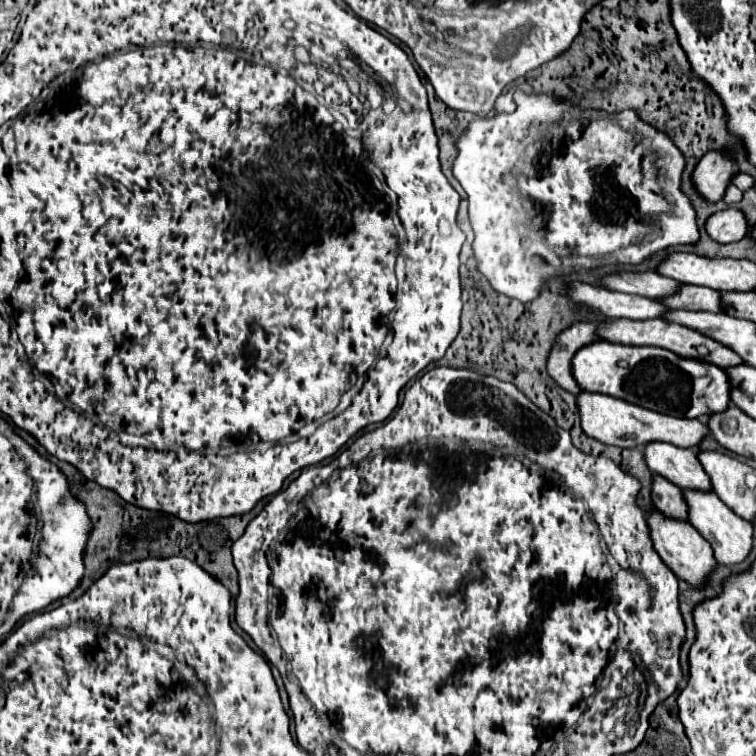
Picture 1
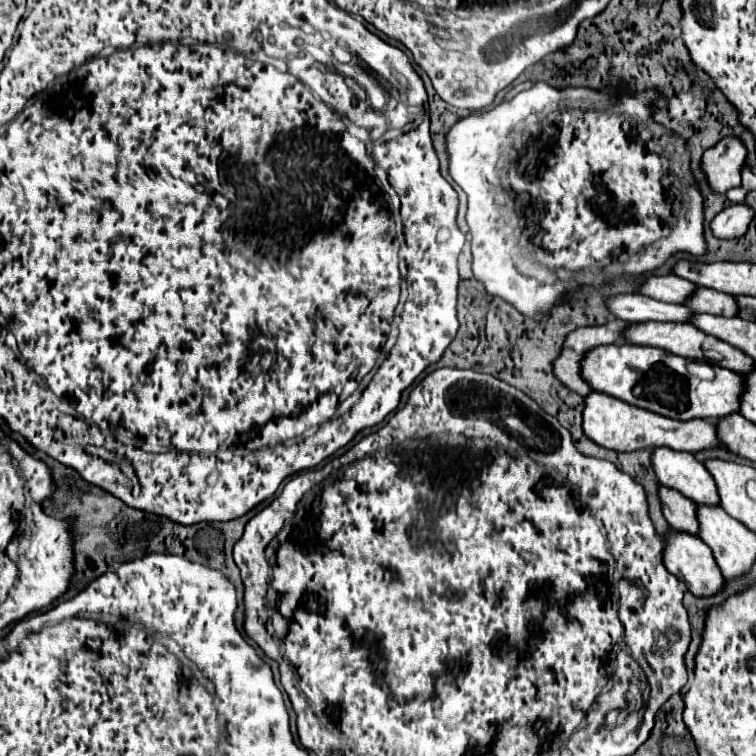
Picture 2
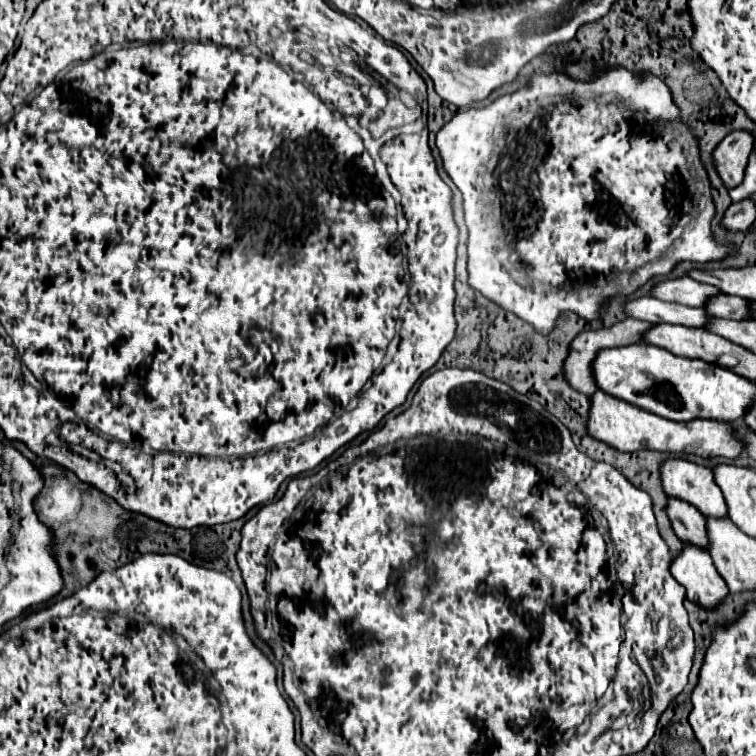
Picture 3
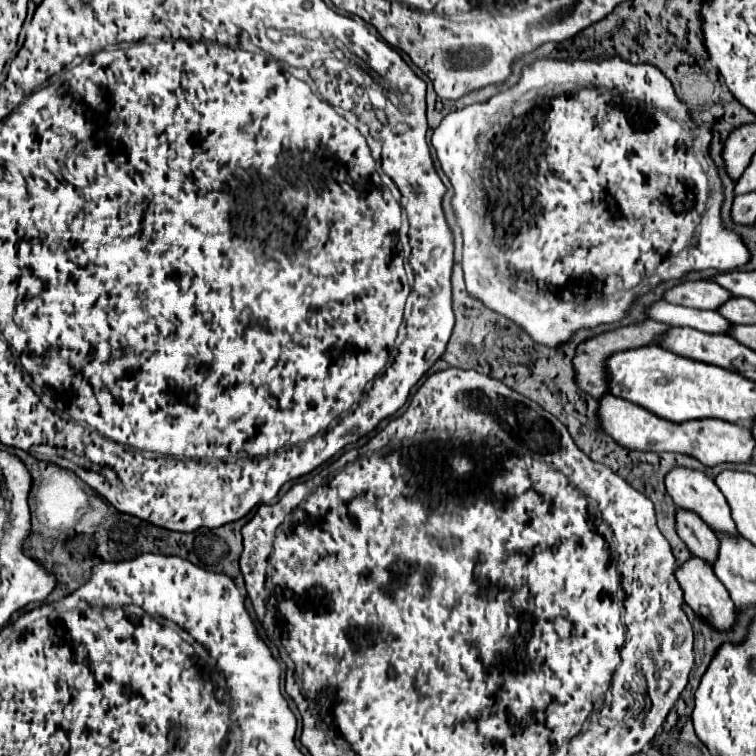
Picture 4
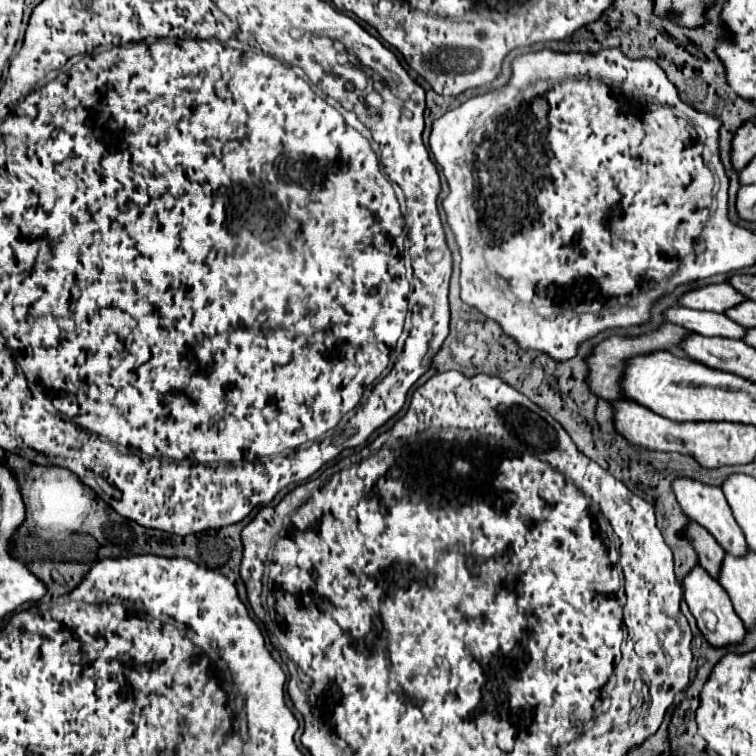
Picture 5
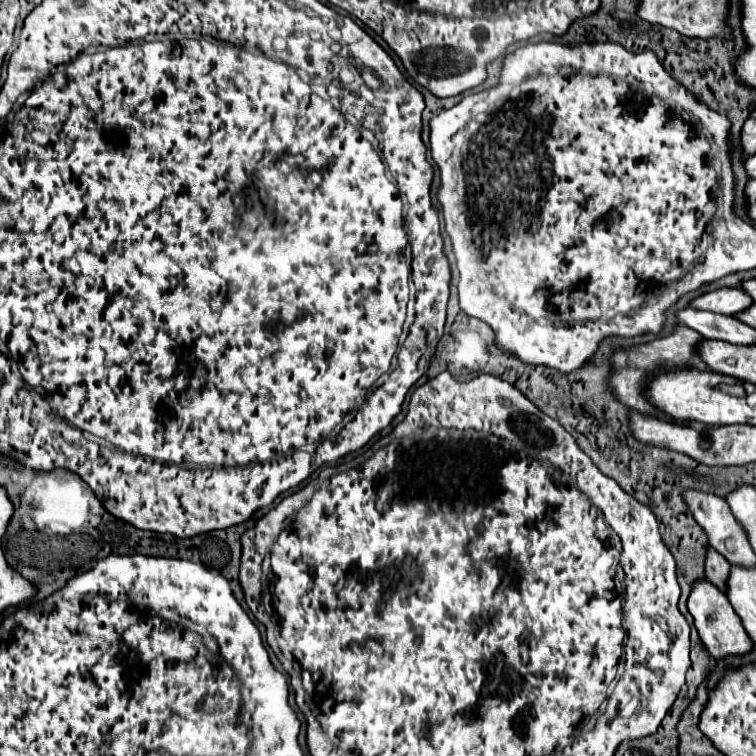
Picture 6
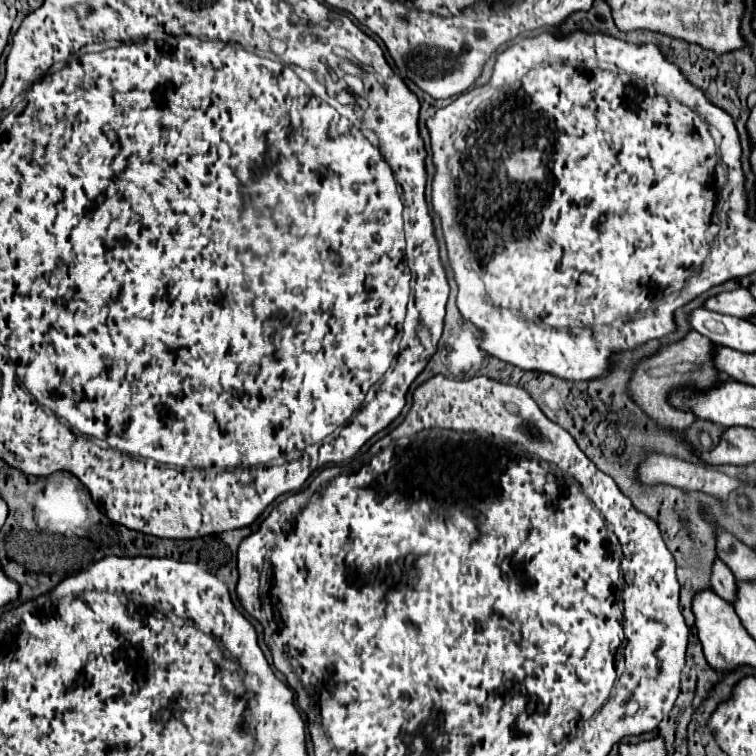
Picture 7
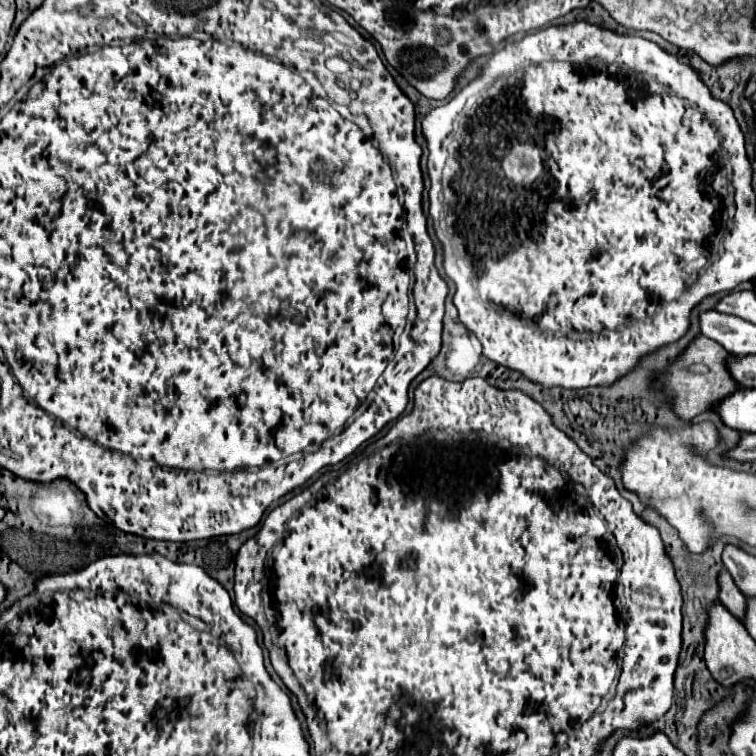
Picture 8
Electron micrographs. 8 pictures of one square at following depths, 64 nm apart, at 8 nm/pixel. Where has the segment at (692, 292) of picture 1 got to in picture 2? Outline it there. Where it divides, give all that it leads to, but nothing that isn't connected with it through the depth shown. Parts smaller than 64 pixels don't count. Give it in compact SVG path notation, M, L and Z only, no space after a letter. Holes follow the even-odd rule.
M698 288L696 294L686 302L688 308L694 312L706 312L716 316L738 316L740 306L736 304L734 296L728 296L724 292L714 292L710 288Z

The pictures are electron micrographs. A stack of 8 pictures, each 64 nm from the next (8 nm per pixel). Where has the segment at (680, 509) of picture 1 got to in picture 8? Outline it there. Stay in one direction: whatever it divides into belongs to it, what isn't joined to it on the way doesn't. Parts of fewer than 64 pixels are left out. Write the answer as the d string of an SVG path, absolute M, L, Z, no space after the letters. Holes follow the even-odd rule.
M728 570L720 572L720 602L724 604L724 608L728 608L728 612L738 618L740 622L744 622L744 608L746 608L746 598L744 594L736 588L732 576L728 574Z

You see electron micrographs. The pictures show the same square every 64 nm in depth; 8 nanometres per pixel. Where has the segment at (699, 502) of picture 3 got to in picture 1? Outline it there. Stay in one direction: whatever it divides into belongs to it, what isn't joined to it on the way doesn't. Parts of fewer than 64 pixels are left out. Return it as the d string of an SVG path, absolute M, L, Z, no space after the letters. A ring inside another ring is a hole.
M650 442L644 446L644 454L650 470L678 488L712 492L712 482L698 462L696 450L684 450L666 442Z

